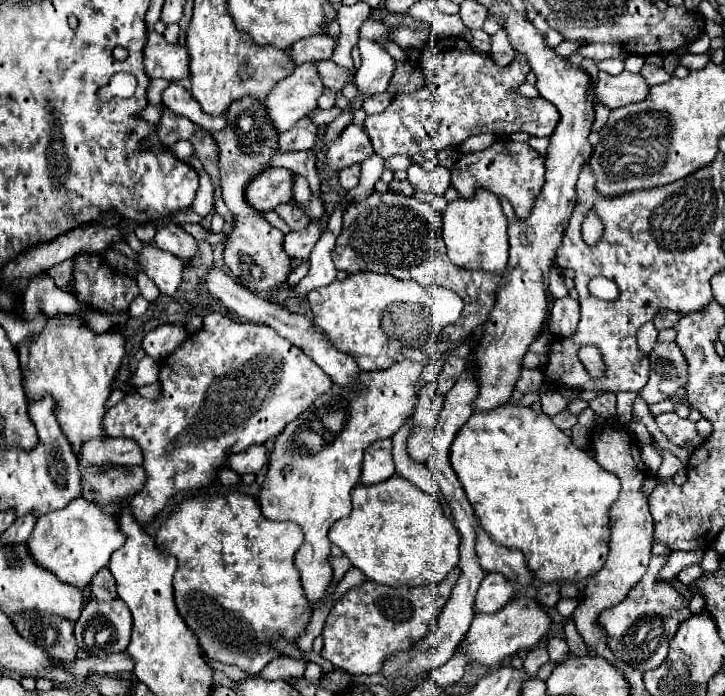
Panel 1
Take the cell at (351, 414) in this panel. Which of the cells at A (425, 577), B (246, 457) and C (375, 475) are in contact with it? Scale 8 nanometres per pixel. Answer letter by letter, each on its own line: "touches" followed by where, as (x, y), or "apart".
A: touches (344, 516)
B: touches (269, 460)
C: touches (363, 453)

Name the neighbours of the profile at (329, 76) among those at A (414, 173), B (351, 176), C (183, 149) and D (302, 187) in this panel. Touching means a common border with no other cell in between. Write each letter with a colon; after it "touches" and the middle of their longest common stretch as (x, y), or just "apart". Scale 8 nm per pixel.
A: apart
B: apart
C: apart
D: apart

